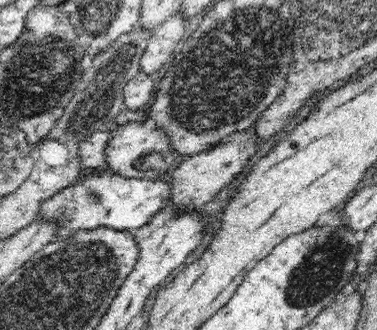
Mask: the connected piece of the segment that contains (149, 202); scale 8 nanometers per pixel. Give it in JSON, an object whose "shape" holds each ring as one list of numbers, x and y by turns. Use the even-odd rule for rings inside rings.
{"shape":[[106,173,85,178,49,197,47,201,43,201,37,218,53,218,55,222,59,222,59,238,70,236,76,229,93,229,99,226,137,231,171,202,171,183,167,180,148,180]]}

